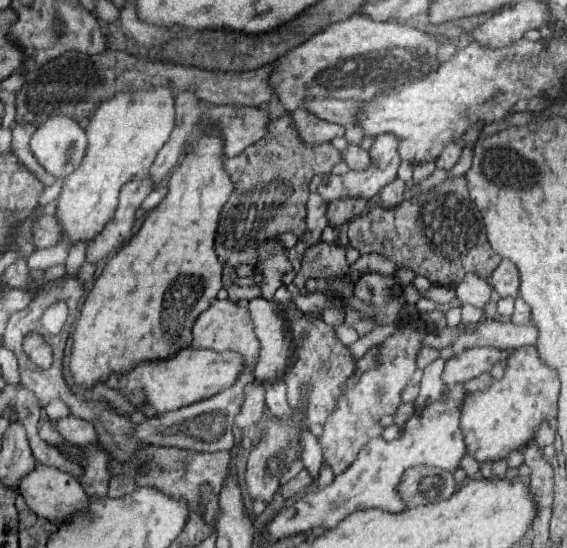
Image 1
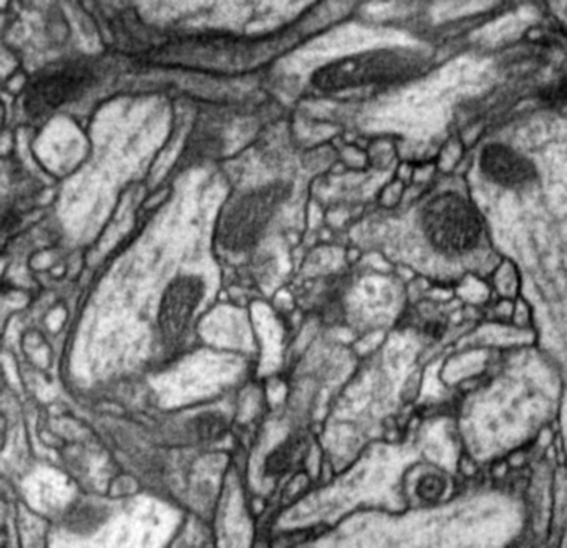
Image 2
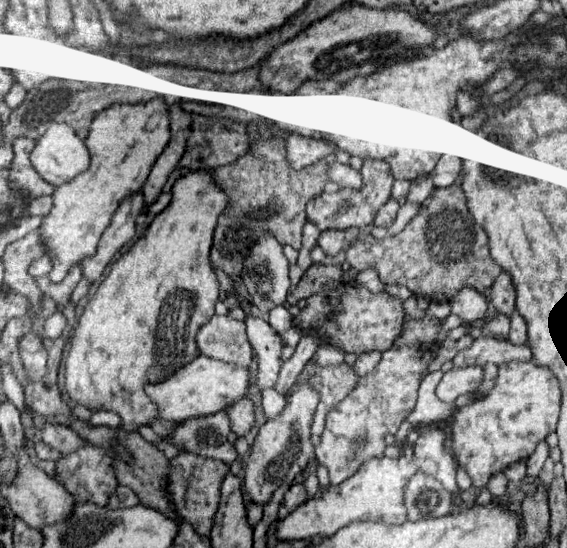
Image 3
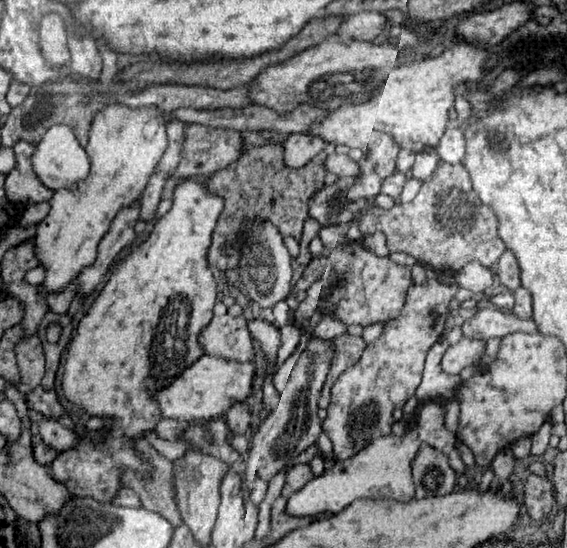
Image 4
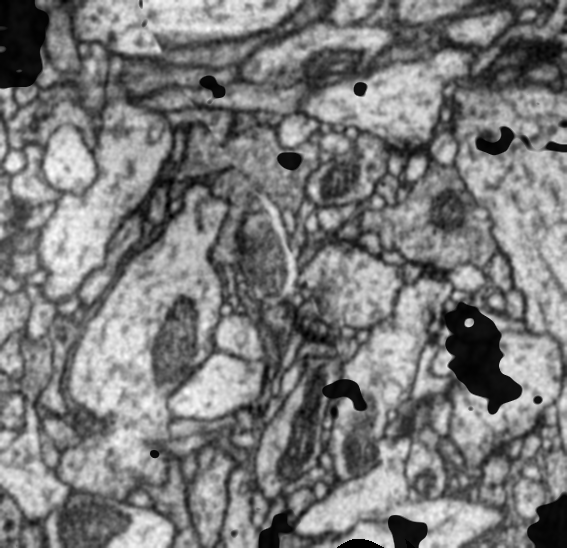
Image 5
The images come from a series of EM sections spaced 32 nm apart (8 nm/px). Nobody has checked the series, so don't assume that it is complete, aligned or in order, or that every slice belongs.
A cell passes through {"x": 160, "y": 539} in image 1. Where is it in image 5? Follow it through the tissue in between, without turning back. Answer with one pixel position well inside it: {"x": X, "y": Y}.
{"x": 101, "y": 547}

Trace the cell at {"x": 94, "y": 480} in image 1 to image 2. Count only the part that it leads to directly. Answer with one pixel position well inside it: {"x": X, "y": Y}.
{"x": 96, "y": 468}

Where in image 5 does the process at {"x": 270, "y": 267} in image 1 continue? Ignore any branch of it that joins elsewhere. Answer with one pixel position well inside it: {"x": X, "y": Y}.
{"x": 270, "y": 262}

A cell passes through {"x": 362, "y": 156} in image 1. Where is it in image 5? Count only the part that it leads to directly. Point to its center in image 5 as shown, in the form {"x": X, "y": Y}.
{"x": 338, "y": 143}

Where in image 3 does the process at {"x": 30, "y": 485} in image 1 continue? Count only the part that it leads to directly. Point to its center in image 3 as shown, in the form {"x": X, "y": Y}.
{"x": 34, "y": 498}

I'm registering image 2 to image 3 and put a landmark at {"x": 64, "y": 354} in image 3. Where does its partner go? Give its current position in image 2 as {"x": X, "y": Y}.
{"x": 65, "y": 347}

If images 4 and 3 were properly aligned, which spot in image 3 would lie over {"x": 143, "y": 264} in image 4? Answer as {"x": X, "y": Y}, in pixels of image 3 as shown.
{"x": 145, "y": 260}

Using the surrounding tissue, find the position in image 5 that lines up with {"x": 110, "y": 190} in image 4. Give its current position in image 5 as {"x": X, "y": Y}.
{"x": 118, "y": 190}

